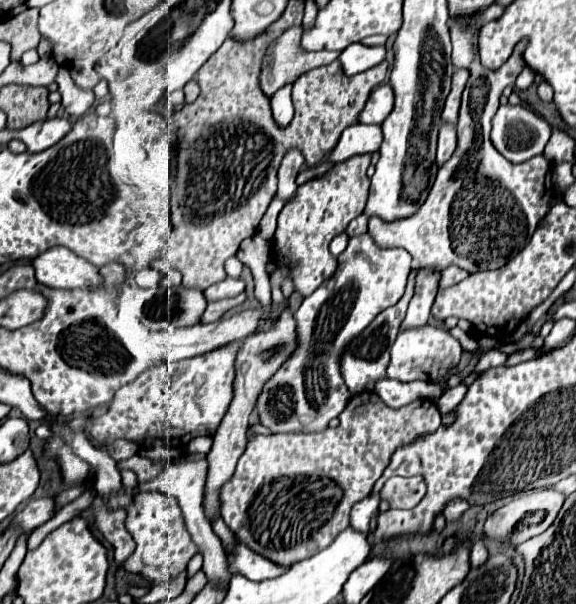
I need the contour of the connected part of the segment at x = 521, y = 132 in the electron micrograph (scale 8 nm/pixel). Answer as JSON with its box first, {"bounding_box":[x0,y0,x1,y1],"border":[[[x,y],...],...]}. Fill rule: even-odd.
{"bounding_box":[492,106,552,162],"border":[[[500,106],[492,120],[492,144],[510,162],[526,162],[544,152],[552,126],[524,106]]]}

